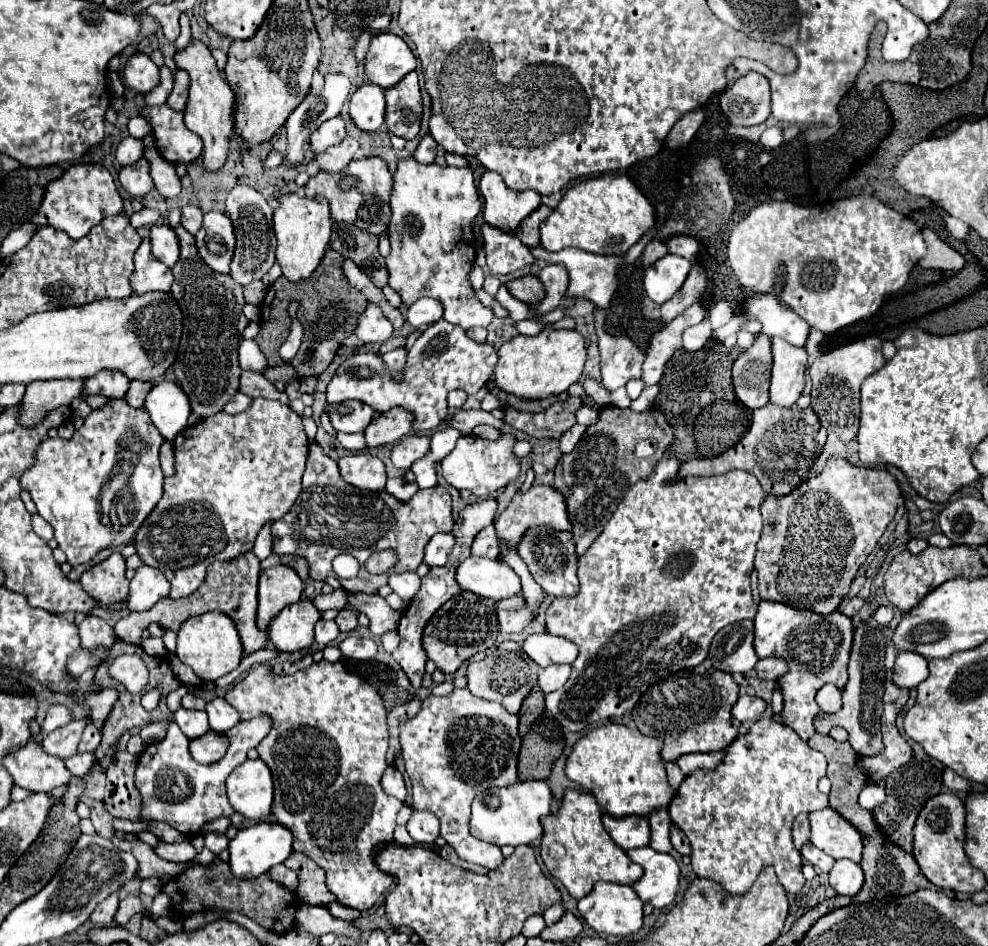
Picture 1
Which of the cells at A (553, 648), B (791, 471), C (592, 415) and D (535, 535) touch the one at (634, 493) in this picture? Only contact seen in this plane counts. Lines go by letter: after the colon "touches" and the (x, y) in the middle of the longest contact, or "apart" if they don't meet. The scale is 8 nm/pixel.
A: touches (568, 639)
B: touches (729, 471)
C: apart
D: touches (577, 580)

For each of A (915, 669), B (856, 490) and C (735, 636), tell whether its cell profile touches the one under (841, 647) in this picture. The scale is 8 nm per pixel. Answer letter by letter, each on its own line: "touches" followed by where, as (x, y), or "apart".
A: apart
B: touches (803, 608)
C: touches (753, 640)

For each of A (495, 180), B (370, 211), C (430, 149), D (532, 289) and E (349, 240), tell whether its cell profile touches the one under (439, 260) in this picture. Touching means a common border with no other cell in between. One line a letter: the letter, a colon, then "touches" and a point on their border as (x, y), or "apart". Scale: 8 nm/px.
A: touches (480, 196)
B: touches (388, 203)
C: touches (421, 163)
D: apart
E: touches (387, 271)

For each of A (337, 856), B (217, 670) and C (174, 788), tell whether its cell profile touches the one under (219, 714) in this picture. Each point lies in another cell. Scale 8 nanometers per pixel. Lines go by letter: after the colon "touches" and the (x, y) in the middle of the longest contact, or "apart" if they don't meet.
A: touches (232, 706)
B: apart
C: touches (232, 726)

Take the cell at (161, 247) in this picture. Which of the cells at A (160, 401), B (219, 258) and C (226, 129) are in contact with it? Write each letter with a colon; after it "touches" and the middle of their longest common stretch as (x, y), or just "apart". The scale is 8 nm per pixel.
A: apart
B: apart
C: apart

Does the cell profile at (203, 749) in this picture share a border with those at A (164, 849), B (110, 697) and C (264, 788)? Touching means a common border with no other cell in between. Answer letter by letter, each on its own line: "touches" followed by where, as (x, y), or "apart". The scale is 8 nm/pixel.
A: apart
B: apart
C: apart

